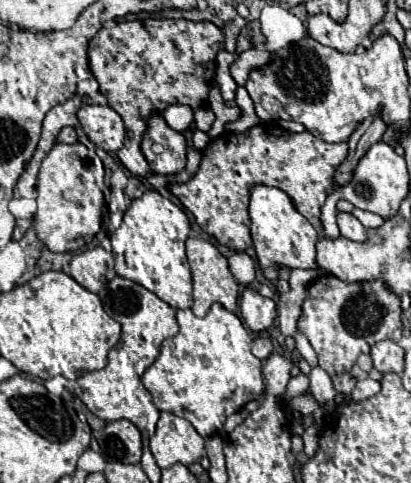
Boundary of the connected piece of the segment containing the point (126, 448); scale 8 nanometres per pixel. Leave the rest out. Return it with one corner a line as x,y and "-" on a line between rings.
127,419
107,423
105,429
97,435
97,443
105,461
135,465
141,461
141,433

